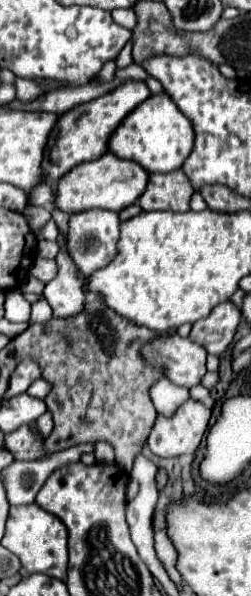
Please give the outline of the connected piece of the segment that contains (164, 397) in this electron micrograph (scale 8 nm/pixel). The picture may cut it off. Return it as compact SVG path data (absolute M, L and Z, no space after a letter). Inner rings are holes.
M165 377L155 381L149 389L149 397L155 405L155 409L163 415L173 415L173 411L189 399L189 391L185 387L179 387L171 381L167 381Z

